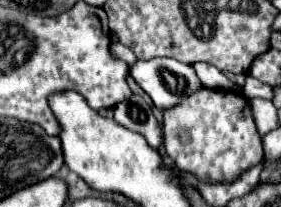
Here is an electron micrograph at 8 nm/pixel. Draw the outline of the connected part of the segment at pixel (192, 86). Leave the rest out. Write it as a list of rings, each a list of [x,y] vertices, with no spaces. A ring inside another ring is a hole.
[[[157,57],[153,61],[137,61],[131,65],[131,77],[139,87],[153,99],[153,105],[159,111],[179,105],[183,99],[193,95],[205,85],[197,79],[191,65],[185,65],[177,59]]]

